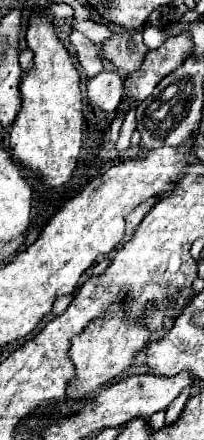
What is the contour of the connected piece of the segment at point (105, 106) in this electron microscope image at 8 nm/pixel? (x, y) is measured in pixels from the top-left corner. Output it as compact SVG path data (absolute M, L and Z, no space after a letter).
M103 71L97 77L87 81L87 91L89 91L89 101L95 103L99 109L107 111L109 115L115 113L117 105L123 99L123 77L113 71Z

